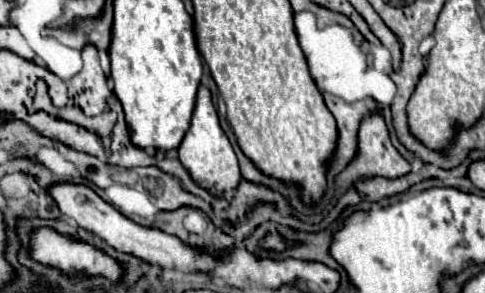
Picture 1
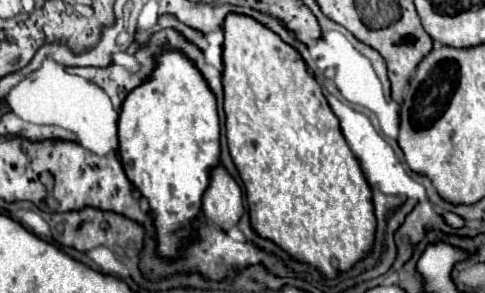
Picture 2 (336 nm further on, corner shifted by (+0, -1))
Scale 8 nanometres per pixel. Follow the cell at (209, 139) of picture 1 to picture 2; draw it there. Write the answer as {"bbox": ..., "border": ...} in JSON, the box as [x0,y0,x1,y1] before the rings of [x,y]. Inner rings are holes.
{"bbox":[203,166,243,232],"border":[[[217,166],[211,174],[211,184],[203,196],[203,216],[217,228],[227,232],[243,214],[243,194],[237,182],[223,166]]]}

